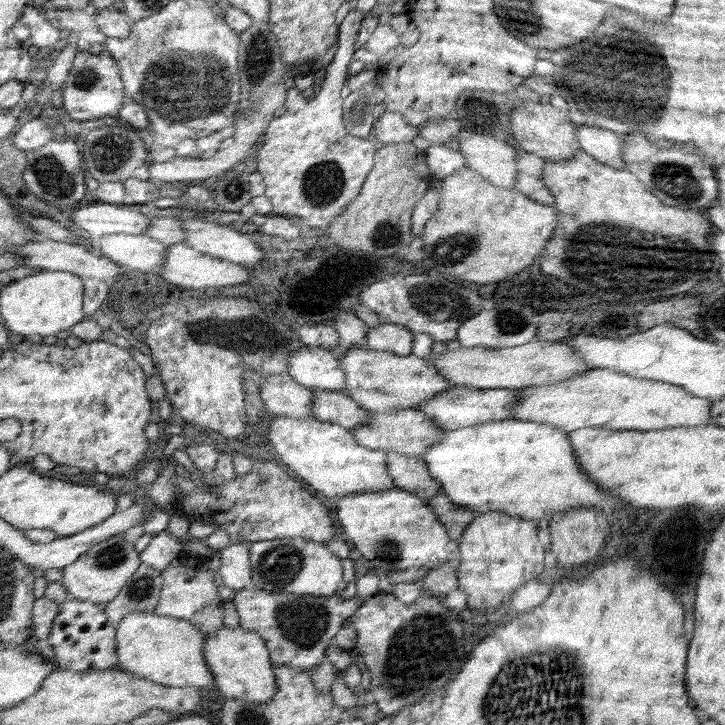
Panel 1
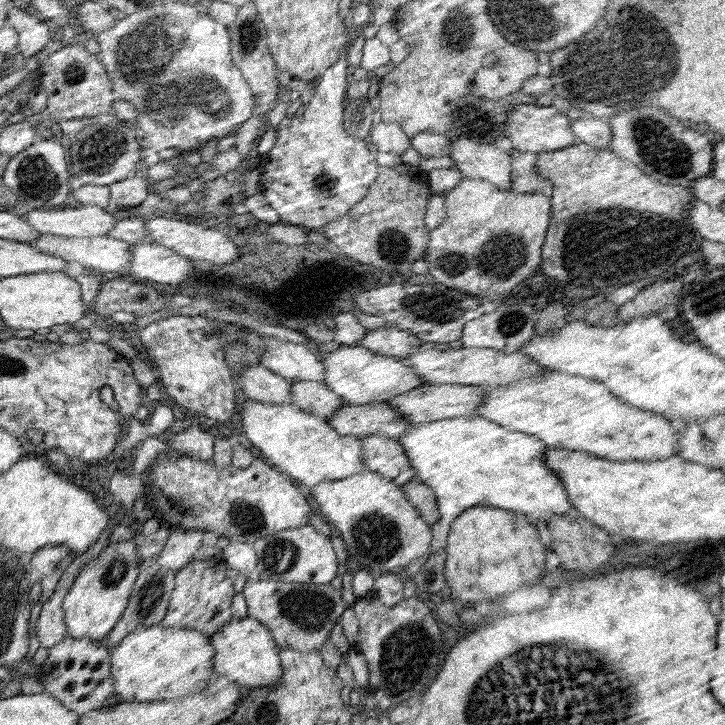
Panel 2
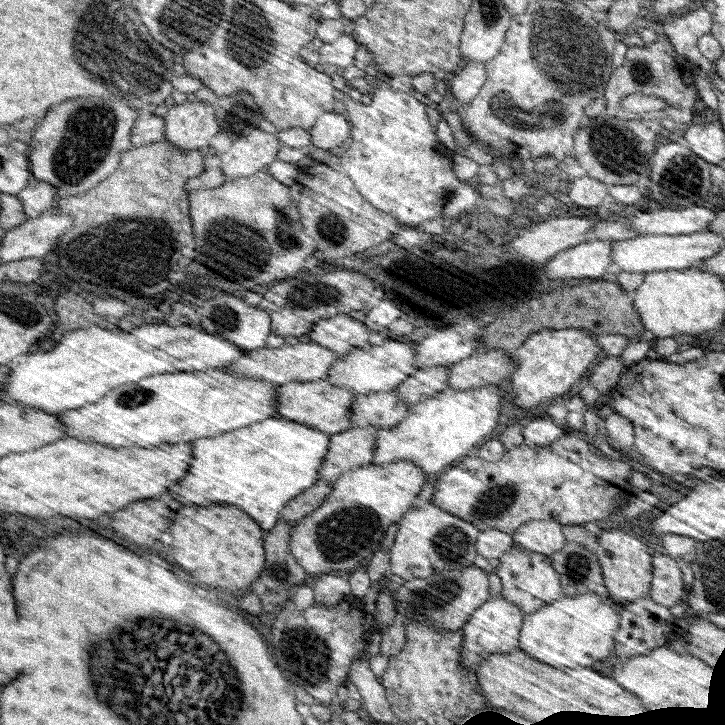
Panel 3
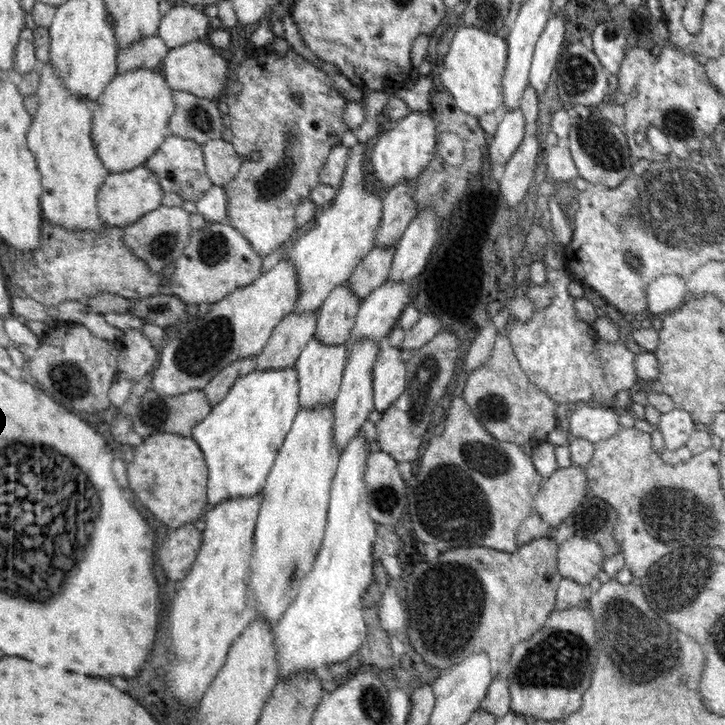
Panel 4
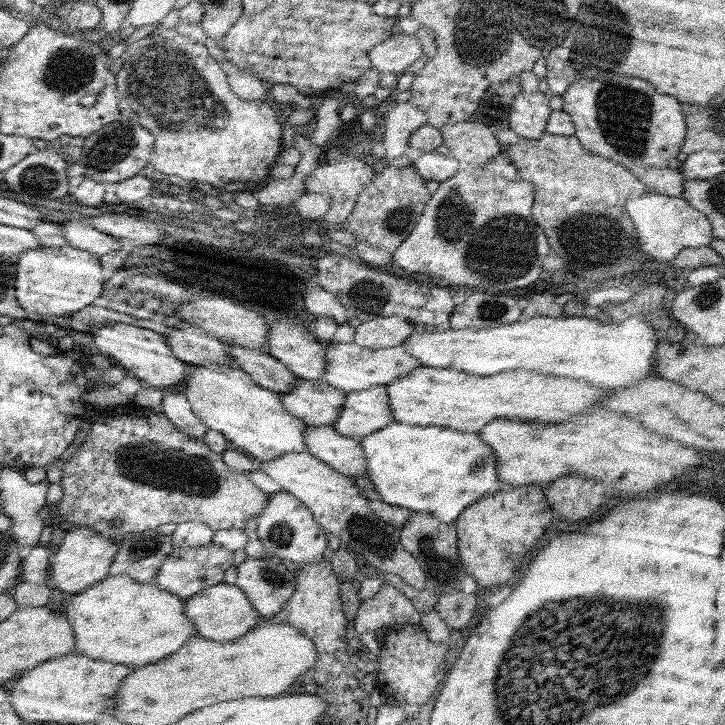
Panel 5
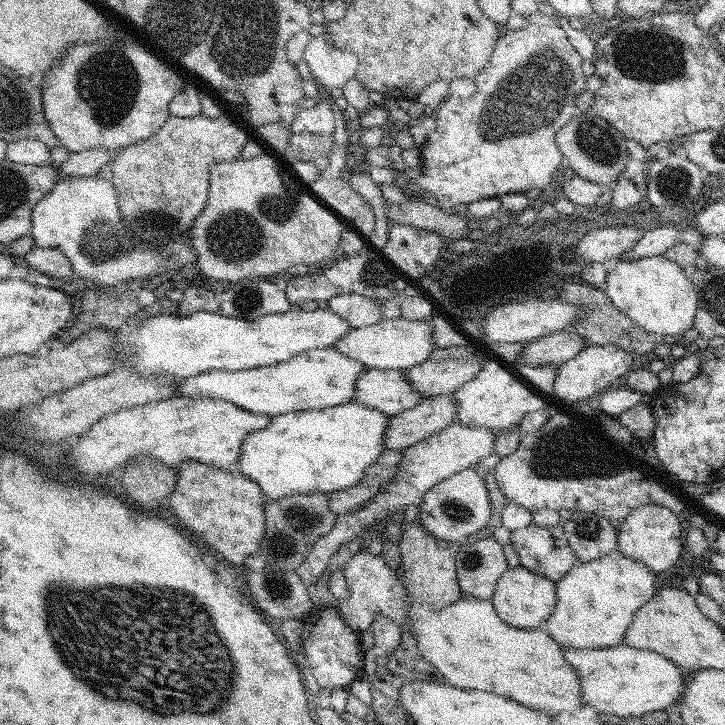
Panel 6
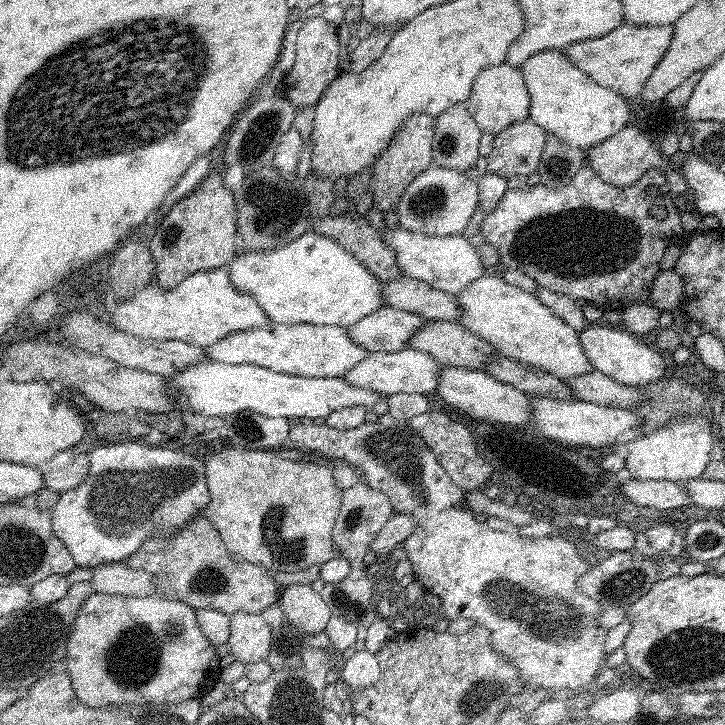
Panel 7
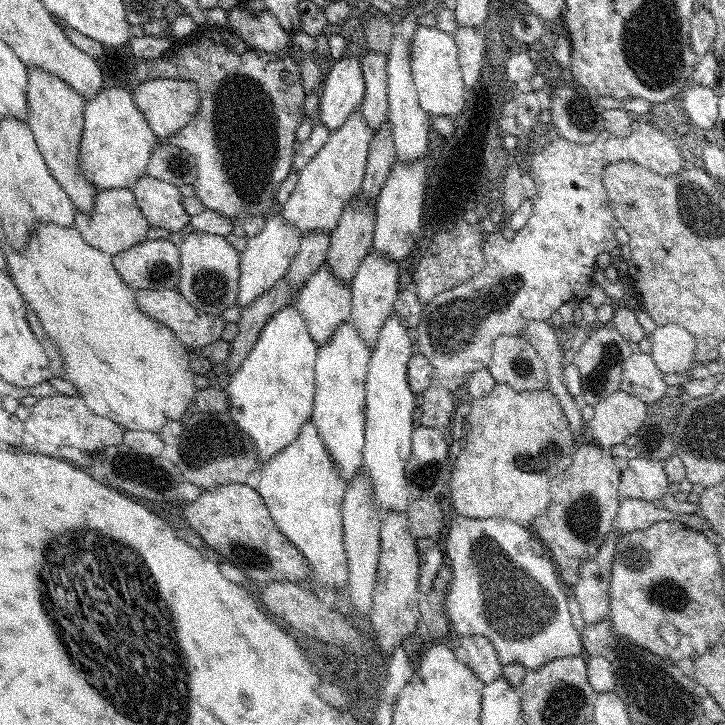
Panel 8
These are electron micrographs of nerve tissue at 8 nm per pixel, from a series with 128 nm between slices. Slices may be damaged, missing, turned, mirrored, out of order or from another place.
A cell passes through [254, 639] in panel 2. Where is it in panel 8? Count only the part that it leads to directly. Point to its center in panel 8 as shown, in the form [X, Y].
[115, 225]

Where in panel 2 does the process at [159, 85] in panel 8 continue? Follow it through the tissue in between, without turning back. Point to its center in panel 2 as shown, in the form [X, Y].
[100, 596]

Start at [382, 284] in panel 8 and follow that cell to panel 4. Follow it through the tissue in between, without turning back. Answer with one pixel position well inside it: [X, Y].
[353, 403]

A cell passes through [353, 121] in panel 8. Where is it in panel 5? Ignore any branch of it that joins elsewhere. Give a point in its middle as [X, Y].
[251, 419]

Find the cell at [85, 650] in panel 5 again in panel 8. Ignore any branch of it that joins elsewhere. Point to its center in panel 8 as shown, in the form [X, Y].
[114, 154]

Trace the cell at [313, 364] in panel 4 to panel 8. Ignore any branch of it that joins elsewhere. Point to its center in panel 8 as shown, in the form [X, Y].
[324, 306]

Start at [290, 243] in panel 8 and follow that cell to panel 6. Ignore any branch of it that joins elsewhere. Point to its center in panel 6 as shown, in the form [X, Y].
[457, 448]

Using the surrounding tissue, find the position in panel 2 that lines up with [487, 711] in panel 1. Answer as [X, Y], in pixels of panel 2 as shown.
[473, 717]

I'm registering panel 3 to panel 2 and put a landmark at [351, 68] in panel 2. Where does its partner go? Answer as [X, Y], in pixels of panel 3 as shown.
[367, 62]

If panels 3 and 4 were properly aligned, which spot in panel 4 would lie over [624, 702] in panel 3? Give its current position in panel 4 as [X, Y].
[63, 72]

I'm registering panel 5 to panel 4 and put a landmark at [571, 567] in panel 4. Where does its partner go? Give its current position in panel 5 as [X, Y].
[542, 128]

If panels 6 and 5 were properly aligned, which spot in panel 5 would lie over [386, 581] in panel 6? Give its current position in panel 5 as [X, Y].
[354, 597]

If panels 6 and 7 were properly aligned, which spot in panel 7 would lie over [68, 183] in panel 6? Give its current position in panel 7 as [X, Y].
[83, 552]

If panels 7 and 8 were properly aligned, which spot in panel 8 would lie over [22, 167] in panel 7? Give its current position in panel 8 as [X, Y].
[182, 701]

